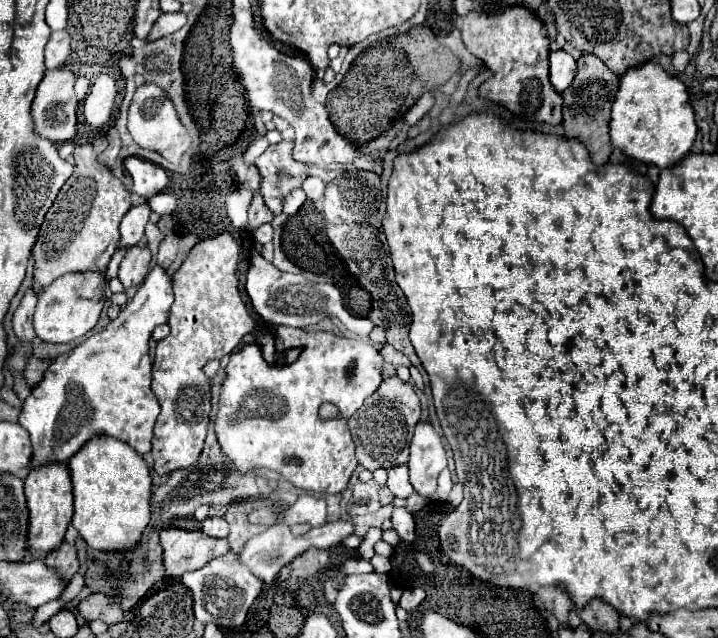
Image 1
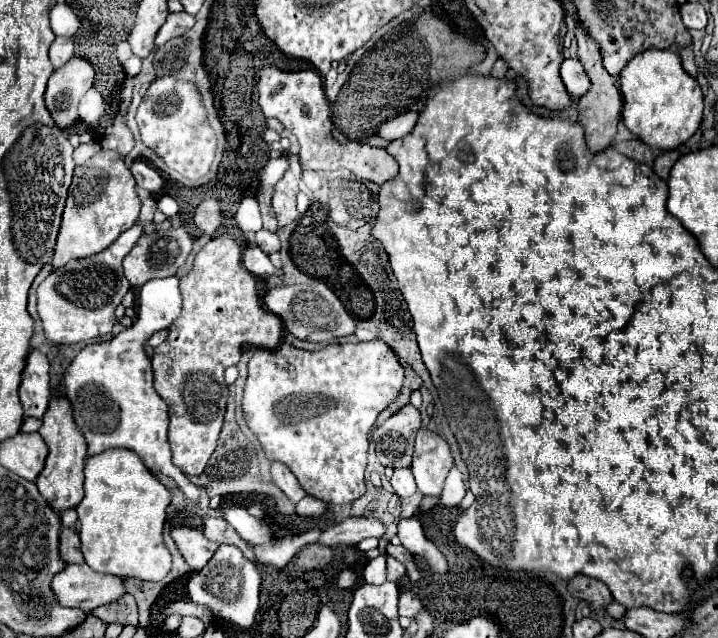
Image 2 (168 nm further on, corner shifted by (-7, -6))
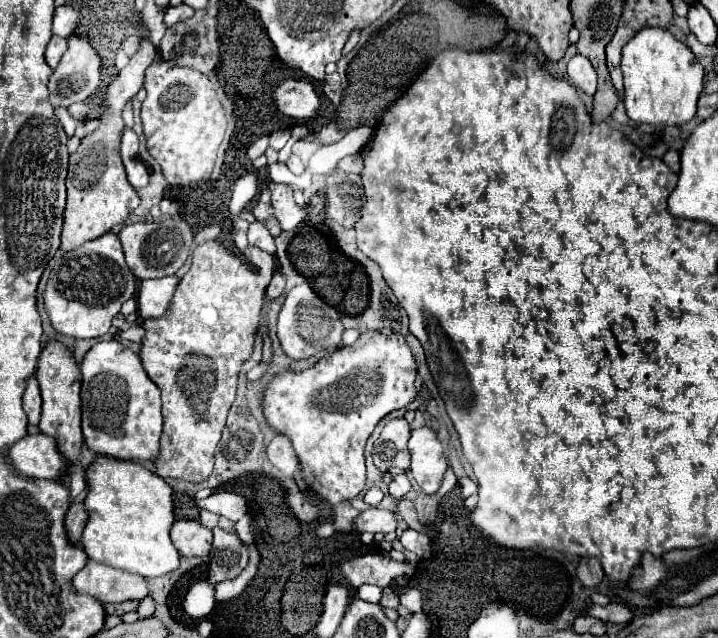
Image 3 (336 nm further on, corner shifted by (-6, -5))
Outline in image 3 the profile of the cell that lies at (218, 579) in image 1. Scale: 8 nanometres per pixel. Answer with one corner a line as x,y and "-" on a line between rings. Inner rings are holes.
213,527
213,549
211,549
211,571
209,581
221,583
223,579
235,579
241,569
247,567
249,551
241,543
237,533
227,533
221,527

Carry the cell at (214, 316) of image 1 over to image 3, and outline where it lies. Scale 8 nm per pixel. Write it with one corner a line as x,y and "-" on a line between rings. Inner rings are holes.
207,241
193,249
191,269
181,277
173,301
167,313
159,319
143,323
145,337
141,339
141,363
159,387
163,399
163,433
159,441
159,455
153,461
159,477
175,477
185,481
205,481
215,467
215,447
221,439
229,407
235,401
237,381
241,365
249,361
253,351
253,339
257,335
257,323
263,307
263,295
271,281
273,257
257,247
247,247
241,257
229,253
217,241

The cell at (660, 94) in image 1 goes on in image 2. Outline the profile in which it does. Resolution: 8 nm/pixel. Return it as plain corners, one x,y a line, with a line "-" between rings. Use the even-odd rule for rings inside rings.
650,50
634,56
620,74
620,90
624,100
622,122
650,148
662,152
678,150
702,124
702,90
698,82
684,72
676,52

